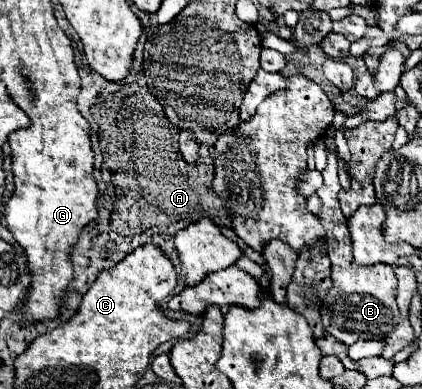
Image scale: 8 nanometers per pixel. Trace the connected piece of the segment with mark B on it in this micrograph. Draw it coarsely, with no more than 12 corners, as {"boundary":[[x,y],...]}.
{"boundary":[[328,151],[318,217],[332,289],[324,329],[338,341],[386,339],[398,325],[390,265],[352,259]]}

